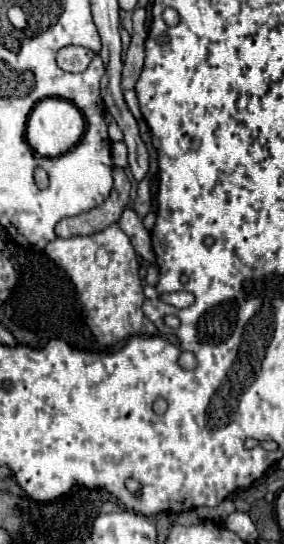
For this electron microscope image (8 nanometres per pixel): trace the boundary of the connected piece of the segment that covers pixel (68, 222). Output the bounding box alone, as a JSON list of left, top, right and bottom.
[56,167,130,237]

